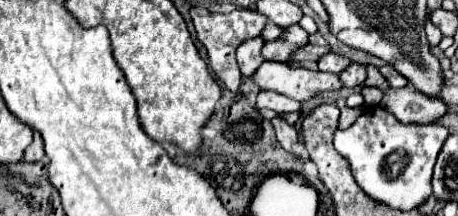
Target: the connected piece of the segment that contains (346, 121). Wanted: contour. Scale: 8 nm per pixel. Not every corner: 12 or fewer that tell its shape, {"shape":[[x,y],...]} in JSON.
{"shape":[[336,100],[340,108],[338,128],[346,130],[364,112],[362,108],[350,108],[346,100]]}

